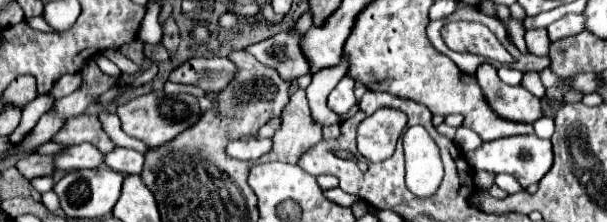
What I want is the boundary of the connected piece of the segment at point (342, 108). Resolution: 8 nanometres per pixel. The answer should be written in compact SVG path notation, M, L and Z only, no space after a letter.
M345 76L337 86L335 90L329 94L329 108L335 112L335 114L345 114L355 102L355 94L353 94L353 88L355 88L355 82L351 76Z

